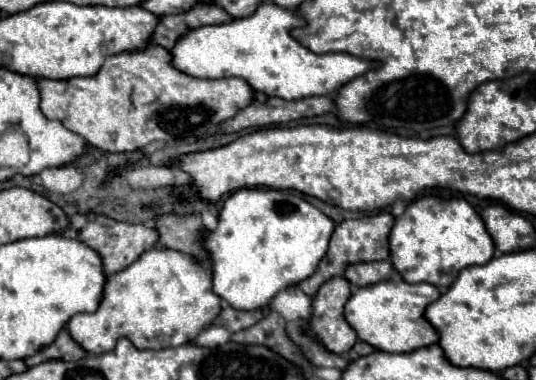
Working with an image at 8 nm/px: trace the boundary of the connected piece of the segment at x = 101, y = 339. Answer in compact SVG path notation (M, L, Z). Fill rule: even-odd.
M156 247L146 251L138 261L120 273L108 277L104 299L96 313L78 313L70 319L70 335L90 353L100 355L114 349L120 337L128 337L138 349L164 349L192 343L202 329L206 329L220 315L220 297L212 291L212 269L188 253Z

